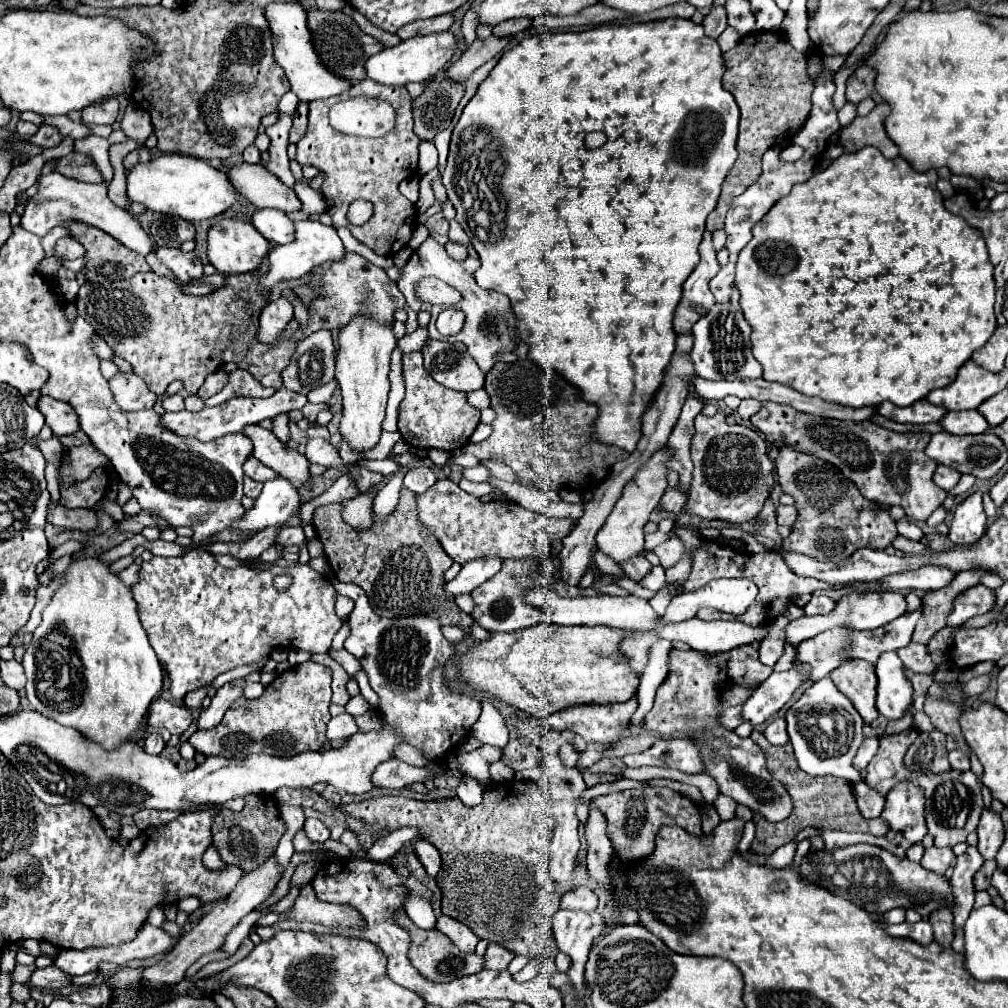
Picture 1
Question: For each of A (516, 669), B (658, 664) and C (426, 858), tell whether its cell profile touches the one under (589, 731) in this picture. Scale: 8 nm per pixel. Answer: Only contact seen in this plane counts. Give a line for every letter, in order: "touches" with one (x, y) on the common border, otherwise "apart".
A: touches (592, 703)
B: touches (635, 709)
C: apart

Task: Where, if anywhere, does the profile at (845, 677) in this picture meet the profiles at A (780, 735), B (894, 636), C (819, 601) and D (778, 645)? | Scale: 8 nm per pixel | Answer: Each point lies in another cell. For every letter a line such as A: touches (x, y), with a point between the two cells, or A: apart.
A: apart
B: touches (864, 660)
C: apart
D: apart

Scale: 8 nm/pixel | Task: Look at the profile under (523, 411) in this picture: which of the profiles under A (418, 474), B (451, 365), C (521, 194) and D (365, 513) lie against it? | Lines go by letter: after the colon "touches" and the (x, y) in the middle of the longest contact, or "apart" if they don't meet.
A: apart
B: touches (484, 379)
C: touches (583, 399)
D: apart

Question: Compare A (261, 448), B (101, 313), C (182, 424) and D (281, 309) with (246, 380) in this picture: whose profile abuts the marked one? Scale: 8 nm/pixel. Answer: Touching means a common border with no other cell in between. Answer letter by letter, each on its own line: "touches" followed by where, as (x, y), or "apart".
A: apart
B: touches (256, 379)
C: touches (241, 396)
D: apart

